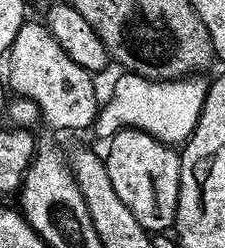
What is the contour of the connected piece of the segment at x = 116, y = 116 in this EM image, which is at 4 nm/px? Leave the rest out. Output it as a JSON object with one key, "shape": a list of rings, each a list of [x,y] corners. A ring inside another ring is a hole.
{"shape":[[[125,71],[119,73],[119,77],[115,80],[112,88],[112,94],[106,103],[101,105],[98,111],[96,121],[92,125],[95,131],[103,140],[109,140],[119,132],[119,130],[139,129],[148,132],[149,135],[166,145],[178,146],[185,143],[187,139],[194,133],[195,126],[199,122],[200,112],[206,103],[207,88],[209,83],[202,76],[187,76],[172,81],[152,81],[139,74]]]}

